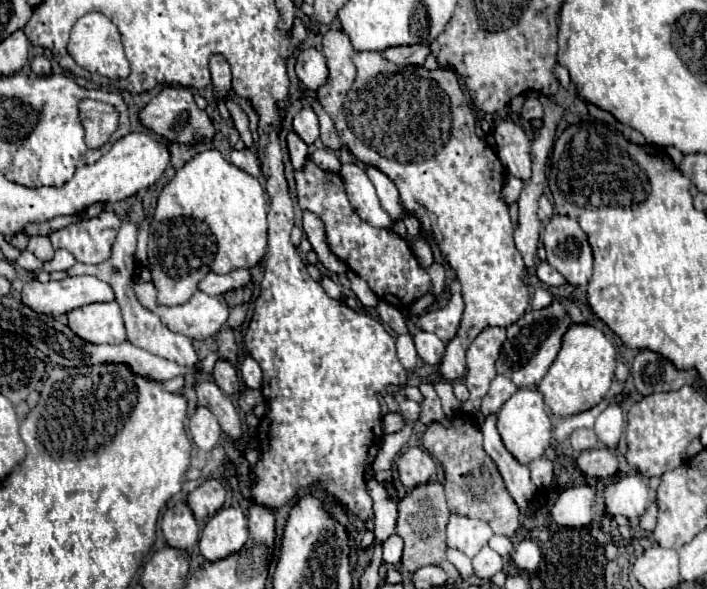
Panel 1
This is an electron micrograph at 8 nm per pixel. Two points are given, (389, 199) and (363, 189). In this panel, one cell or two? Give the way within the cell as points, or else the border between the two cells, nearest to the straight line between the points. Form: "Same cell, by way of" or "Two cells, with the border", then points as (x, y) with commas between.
Two cells, with the border (365, 171), (370, 181), (372, 181), (372, 185), (376, 188), (382, 209), (393, 220)

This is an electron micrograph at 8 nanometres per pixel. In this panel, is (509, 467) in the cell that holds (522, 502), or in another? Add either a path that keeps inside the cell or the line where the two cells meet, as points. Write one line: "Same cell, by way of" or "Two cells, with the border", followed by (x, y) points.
Same cell, by way of (518, 484)

